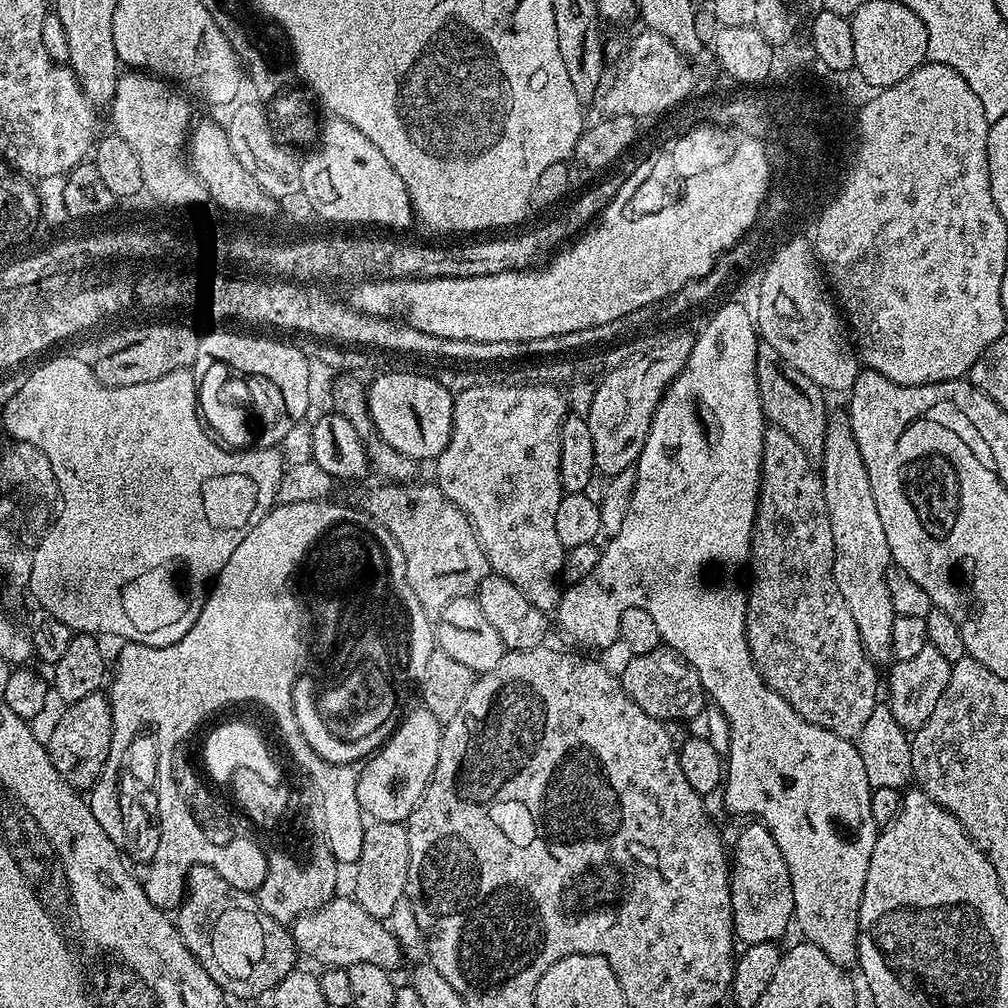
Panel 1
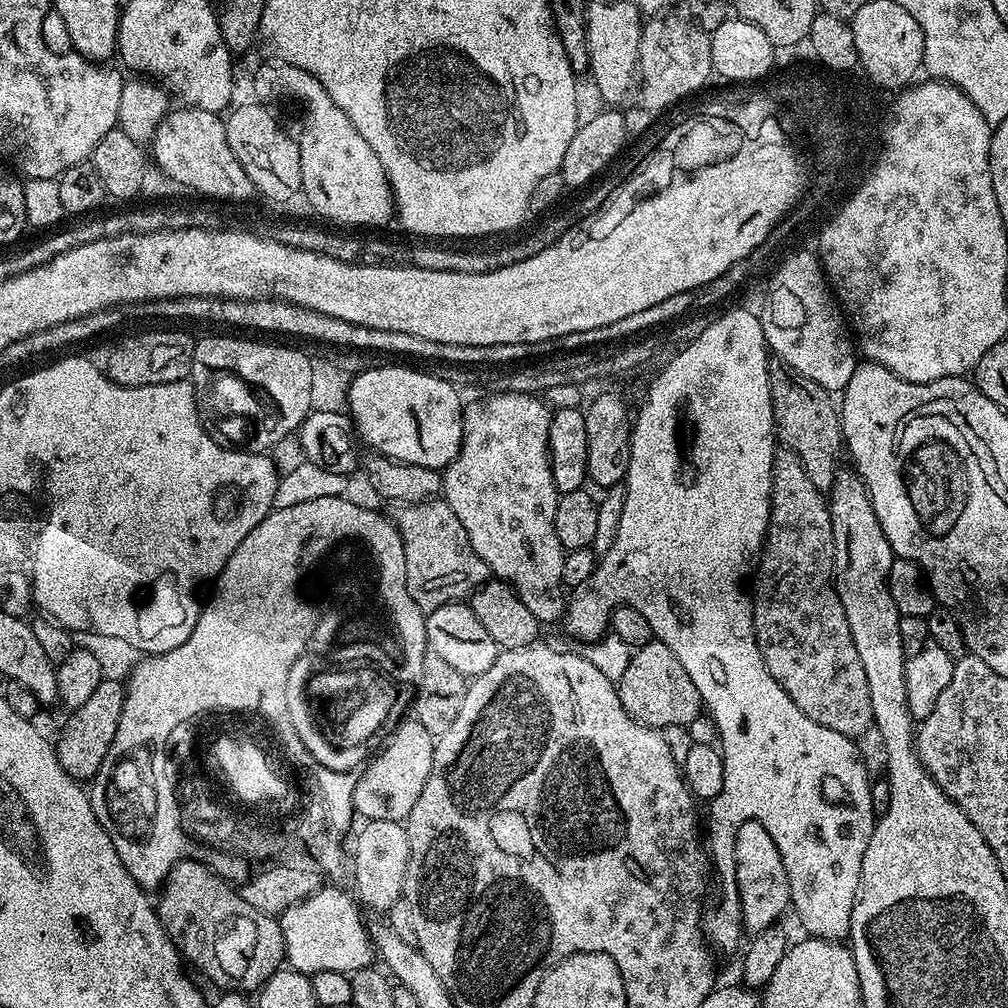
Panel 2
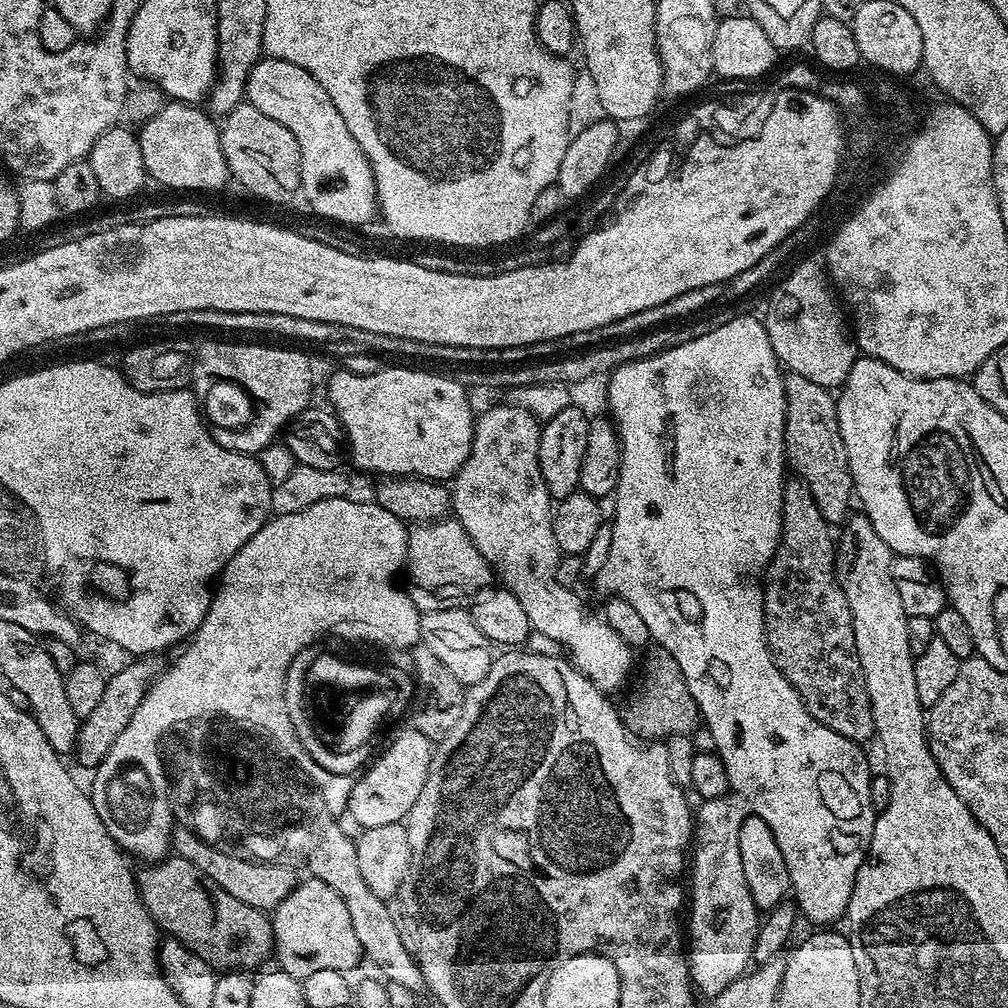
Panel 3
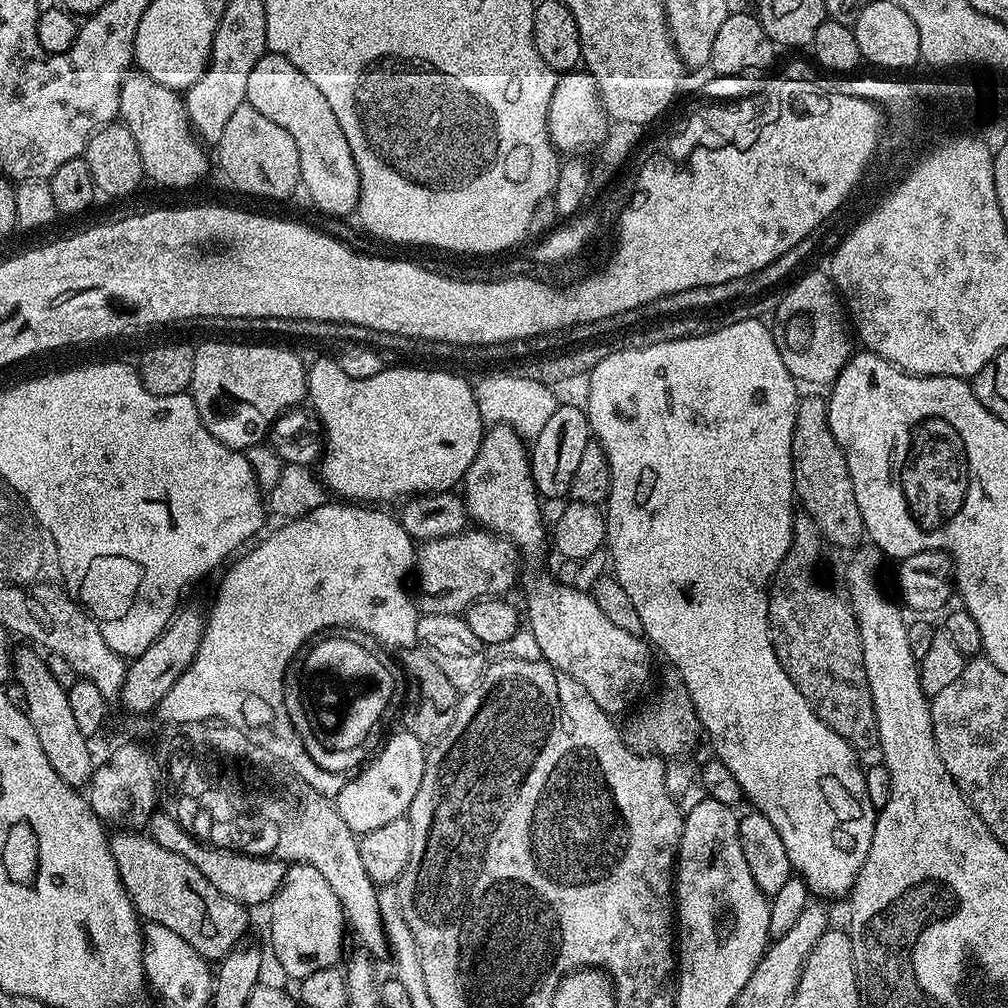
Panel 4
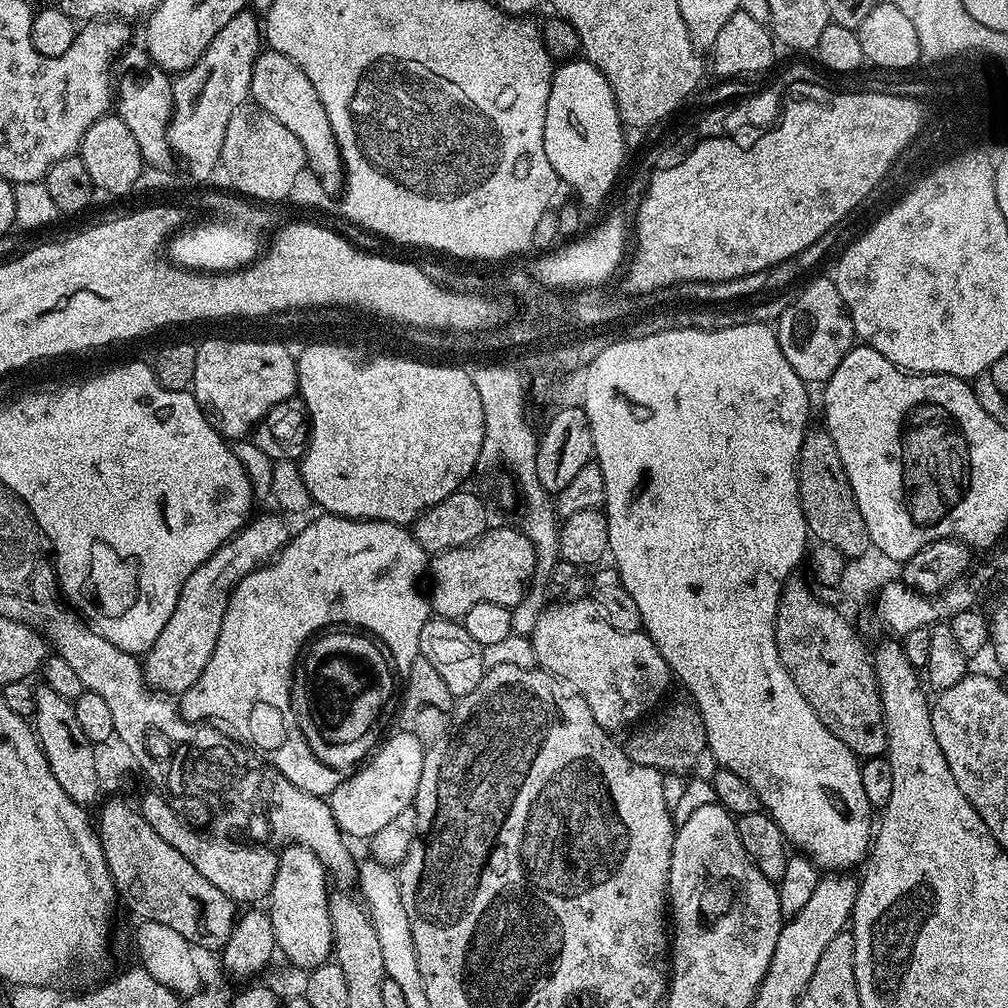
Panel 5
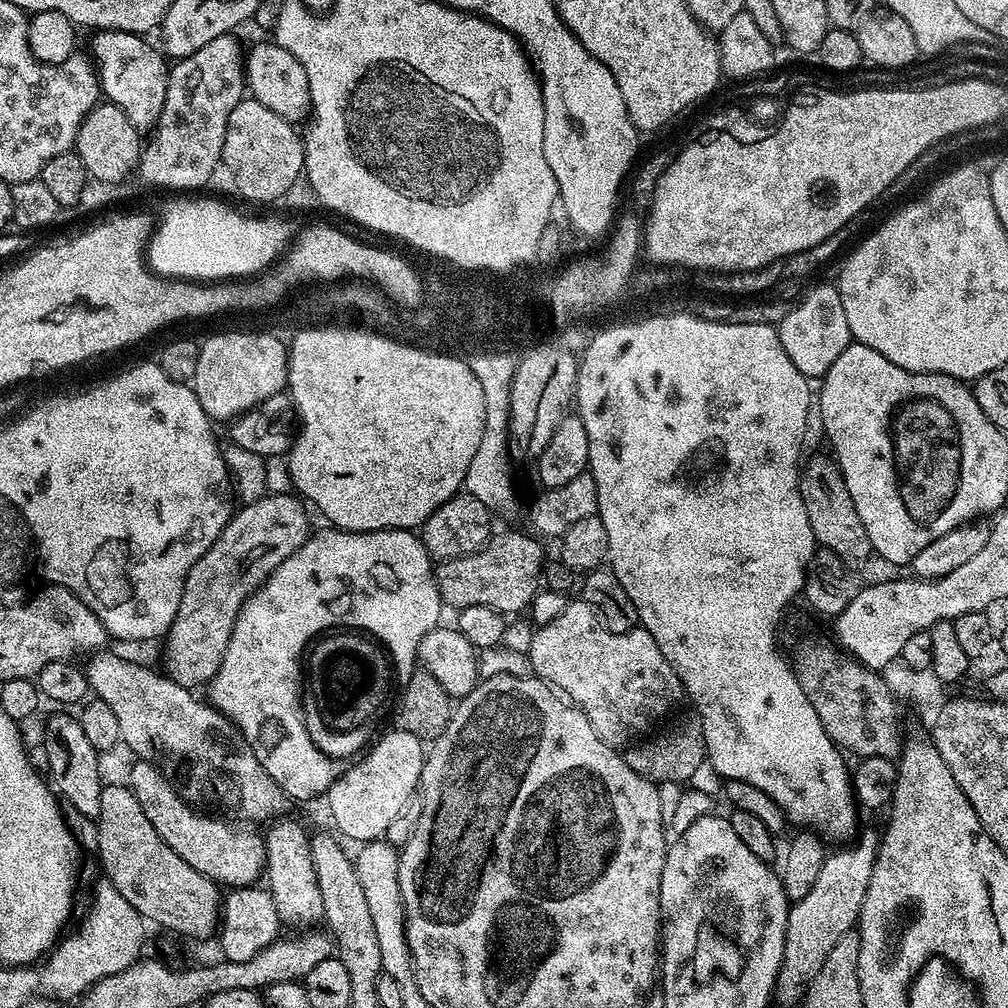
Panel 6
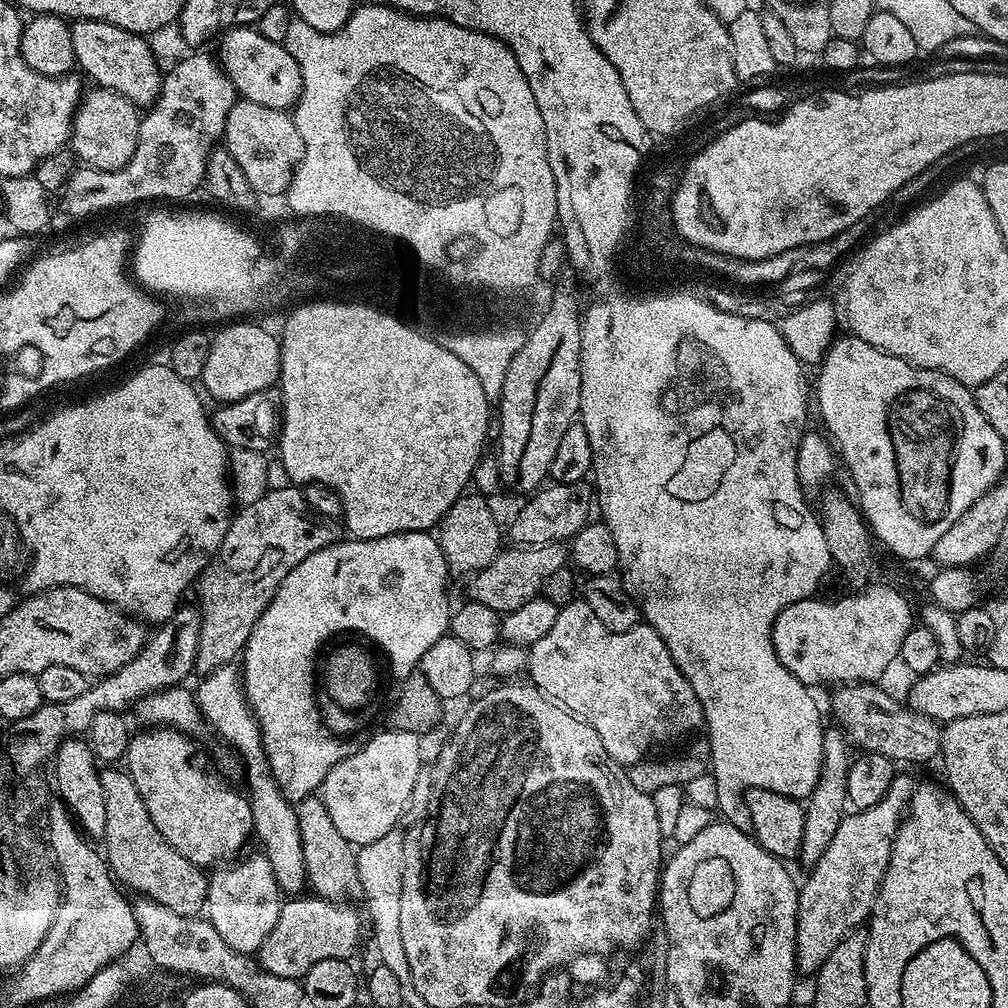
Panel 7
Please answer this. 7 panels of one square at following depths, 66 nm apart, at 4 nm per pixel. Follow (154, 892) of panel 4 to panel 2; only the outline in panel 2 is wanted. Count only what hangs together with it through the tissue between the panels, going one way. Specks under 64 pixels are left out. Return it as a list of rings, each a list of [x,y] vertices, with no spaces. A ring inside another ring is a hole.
[[[196,858],[177,861],[163,882],[163,894],[160,904],[158,900],[161,924],[178,945],[183,959],[189,965],[197,964],[220,990],[255,993],[263,988],[266,981],[279,972],[285,963],[284,939],[279,919],[275,915],[268,915],[255,909],[229,881],[216,875],[207,863],[199,864]]]

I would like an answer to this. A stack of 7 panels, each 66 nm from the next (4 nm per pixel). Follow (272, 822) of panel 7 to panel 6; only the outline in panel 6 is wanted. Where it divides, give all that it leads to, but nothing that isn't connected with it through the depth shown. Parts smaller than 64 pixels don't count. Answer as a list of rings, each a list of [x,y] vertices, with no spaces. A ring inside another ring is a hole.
[[[280,818],[271,825],[272,829],[267,830],[266,835],[264,836],[265,842],[265,862],[266,862],[266,880],[268,876],[268,881],[266,881],[266,887],[268,893],[274,898],[274,910],[278,912],[278,918],[280,919],[281,925],[288,926],[288,924],[304,924],[300,926],[312,926],[315,920],[319,921],[324,915],[322,910],[322,893],[318,890],[318,878],[316,877],[316,871],[314,870],[314,858],[310,858],[310,836],[306,831],[304,833],[304,828],[296,820],[286,820],[287,818]]]

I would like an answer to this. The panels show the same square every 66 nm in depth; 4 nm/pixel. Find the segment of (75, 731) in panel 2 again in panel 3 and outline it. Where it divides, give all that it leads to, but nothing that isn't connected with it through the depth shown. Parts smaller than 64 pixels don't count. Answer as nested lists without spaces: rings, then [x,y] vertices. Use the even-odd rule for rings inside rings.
[[[133,659],[124,670],[111,674],[105,679],[102,698],[99,699],[98,706],[89,716],[81,719],[80,729],[76,731],[74,757],[76,756],[77,762],[82,767],[95,770],[102,762],[102,758],[106,758],[106,754],[110,754],[110,746],[114,746],[114,742],[120,736],[123,737],[127,729],[126,722],[132,721],[134,710],[138,710],[142,698],[158,675],[158,667],[156,668],[156,664],[152,660],[155,659]]]

